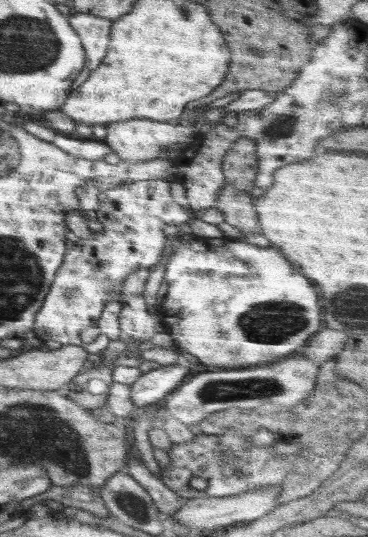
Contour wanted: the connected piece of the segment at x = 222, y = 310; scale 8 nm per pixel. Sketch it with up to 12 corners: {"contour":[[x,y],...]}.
{"contour":[[193,238],[158,313],[205,365],[277,363],[319,295],[275,249]]}

